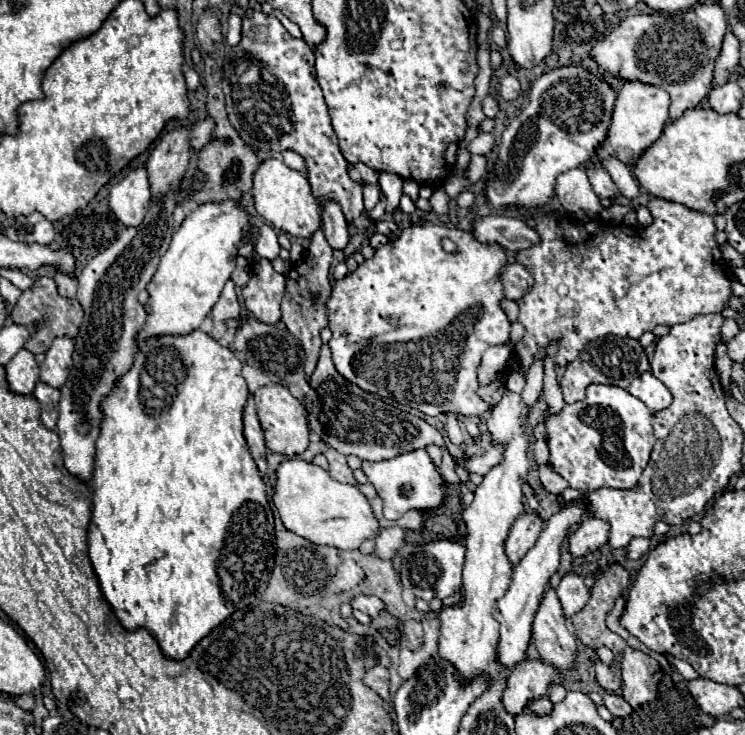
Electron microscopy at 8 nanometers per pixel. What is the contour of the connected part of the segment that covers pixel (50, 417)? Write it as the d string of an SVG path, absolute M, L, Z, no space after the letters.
M38 382L34 392L36 400L40 402L40 408L42 408L42 422L48 430L54 430L56 428L56 420L58 420L58 400L60 400L60 390L58 388L52 388L44 382Z

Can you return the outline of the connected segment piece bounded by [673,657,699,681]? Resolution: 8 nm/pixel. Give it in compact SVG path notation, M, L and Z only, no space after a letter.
M673 657L673 665L688 681L699 677L695 669L685 660L680 660Z

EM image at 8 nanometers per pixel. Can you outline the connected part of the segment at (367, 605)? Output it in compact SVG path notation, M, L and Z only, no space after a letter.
M360 594L360 596L356 596L352 600L352 608L358 608L358 610L370 614L372 618L378 618L380 612L386 608L386 604L380 598L376 598L376 596L364 596L364 594Z

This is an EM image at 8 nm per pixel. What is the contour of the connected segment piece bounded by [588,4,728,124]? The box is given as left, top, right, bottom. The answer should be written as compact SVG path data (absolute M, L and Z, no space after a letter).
M698 4L676 14L632 14L598 40L588 56L620 82L638 80L642 84L664 88L672 98L666 122L670 124L682 116L682 112L696 108L708 94L714 60L726 30L728 18L718 4Z

